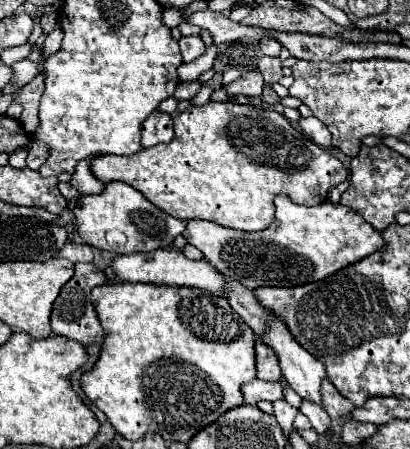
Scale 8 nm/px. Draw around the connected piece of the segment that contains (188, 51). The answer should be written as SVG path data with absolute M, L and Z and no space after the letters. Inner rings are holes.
M183 36L179 40L179 46L181 46L183 62L193 62L201 54L205 54L205 50L207 50L207 46L201 40L201 36Z

